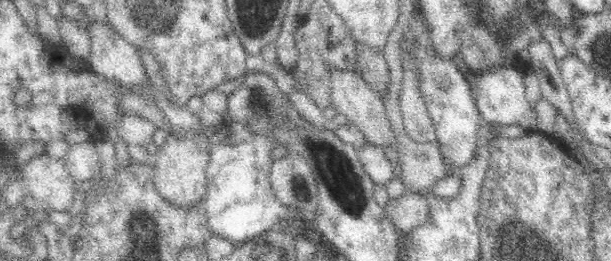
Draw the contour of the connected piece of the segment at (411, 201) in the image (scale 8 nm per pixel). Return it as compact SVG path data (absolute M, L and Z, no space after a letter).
M404 192L398 199L390 198L385 215L401 234L424 224L429 215L426 195Z

